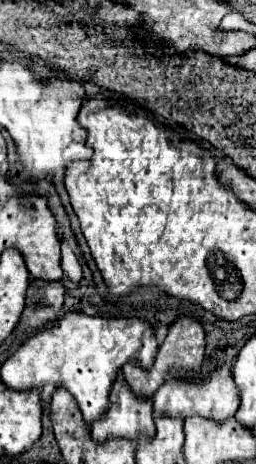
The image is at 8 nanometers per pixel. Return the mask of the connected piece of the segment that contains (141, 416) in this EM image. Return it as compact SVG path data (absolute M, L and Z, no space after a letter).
M121 371L113 383L109 397L111 403L107 417L91 425L91 439L95 443L105 443L109 439L127 439L137 443L141 437L155 437L151 403L139 403L139 399L131 399Z

